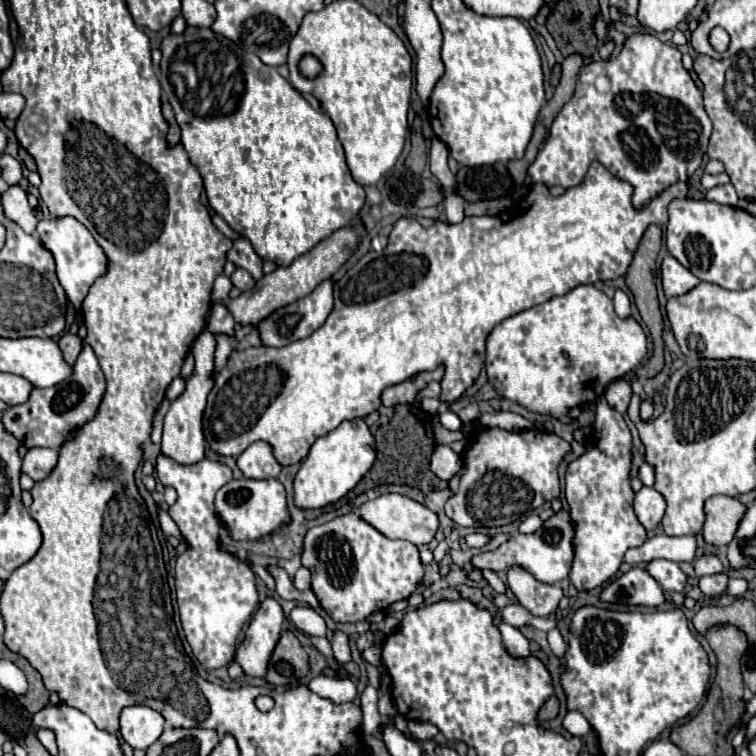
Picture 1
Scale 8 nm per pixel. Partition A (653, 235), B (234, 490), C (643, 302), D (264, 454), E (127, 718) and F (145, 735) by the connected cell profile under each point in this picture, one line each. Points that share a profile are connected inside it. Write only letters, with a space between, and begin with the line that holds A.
A C
B
D
E F

